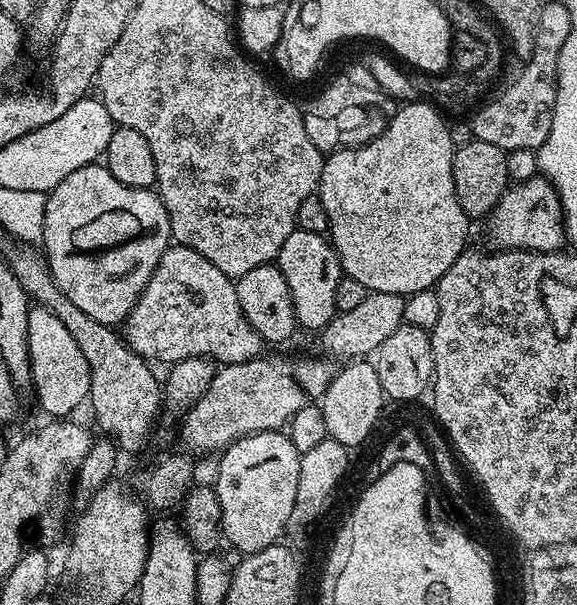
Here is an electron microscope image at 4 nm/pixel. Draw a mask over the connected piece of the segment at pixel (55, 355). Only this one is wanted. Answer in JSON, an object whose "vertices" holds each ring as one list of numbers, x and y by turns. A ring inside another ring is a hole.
{"vertices":[[35,305,28,316,28,352,32,360,32,394,38,397,42,410,54,420,62,420,90,397,90,369,84,352,64,324,48,308]]}

